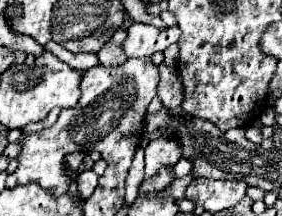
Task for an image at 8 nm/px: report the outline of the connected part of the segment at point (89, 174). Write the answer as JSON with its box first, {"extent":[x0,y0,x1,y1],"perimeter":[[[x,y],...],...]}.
{"extent":[77,170,99,200],"perimeter":[[[83,170],[81,174],[77,174],[77,186],[79,186],[79,194],[87,200],[93,190],[97,188],[97,180],[99,176],[93,172],[93,170]]]}

